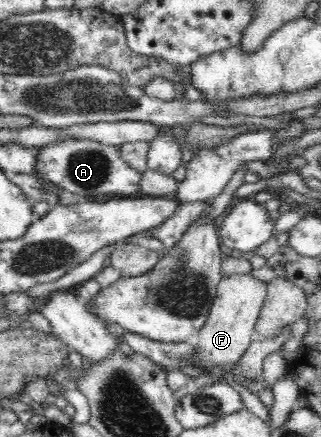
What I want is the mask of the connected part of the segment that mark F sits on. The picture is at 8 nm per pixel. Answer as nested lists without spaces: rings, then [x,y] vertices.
[[[252,274],[223,276],[218,284],[216,299],[208,318],[197,336],[191,364],[199,368],[234,364],[242,358],[255,336],[255,326],[265,302],[267,284]]]

